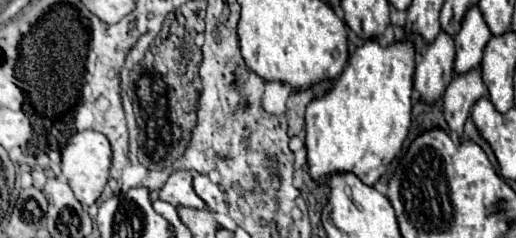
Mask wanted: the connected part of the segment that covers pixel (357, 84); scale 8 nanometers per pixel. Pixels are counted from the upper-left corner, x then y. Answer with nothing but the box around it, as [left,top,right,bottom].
[304,40,414,186]

